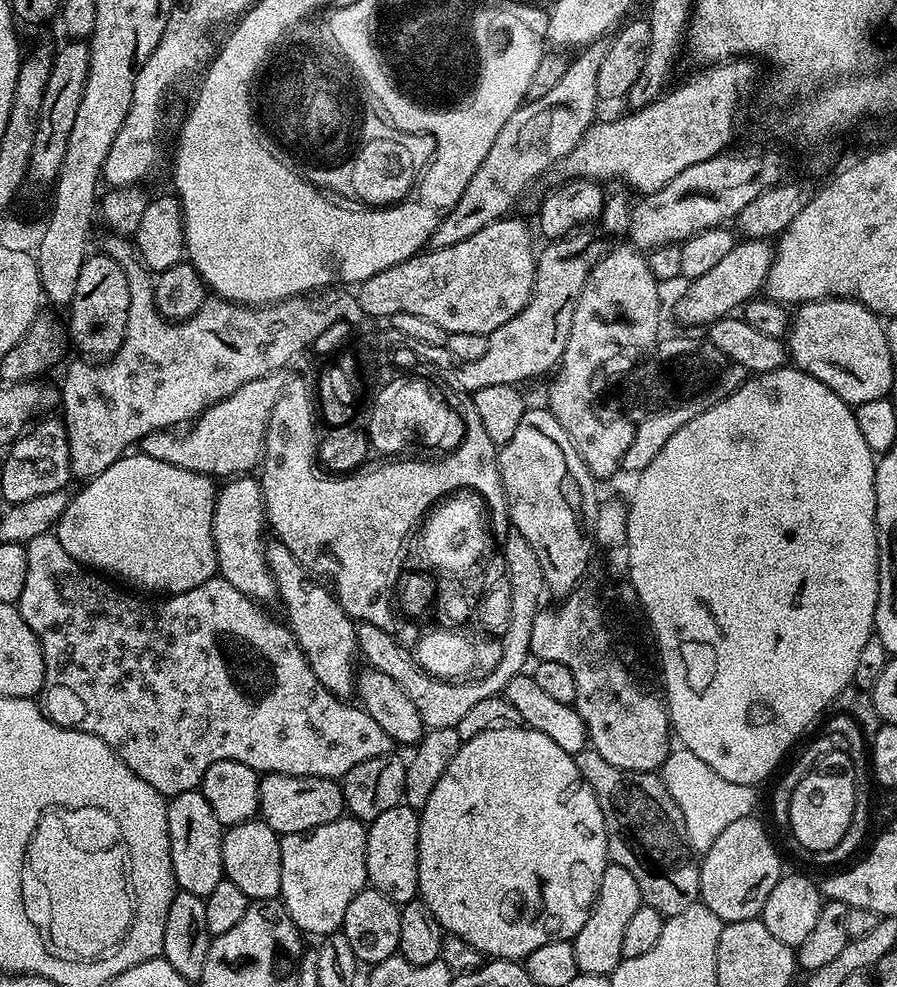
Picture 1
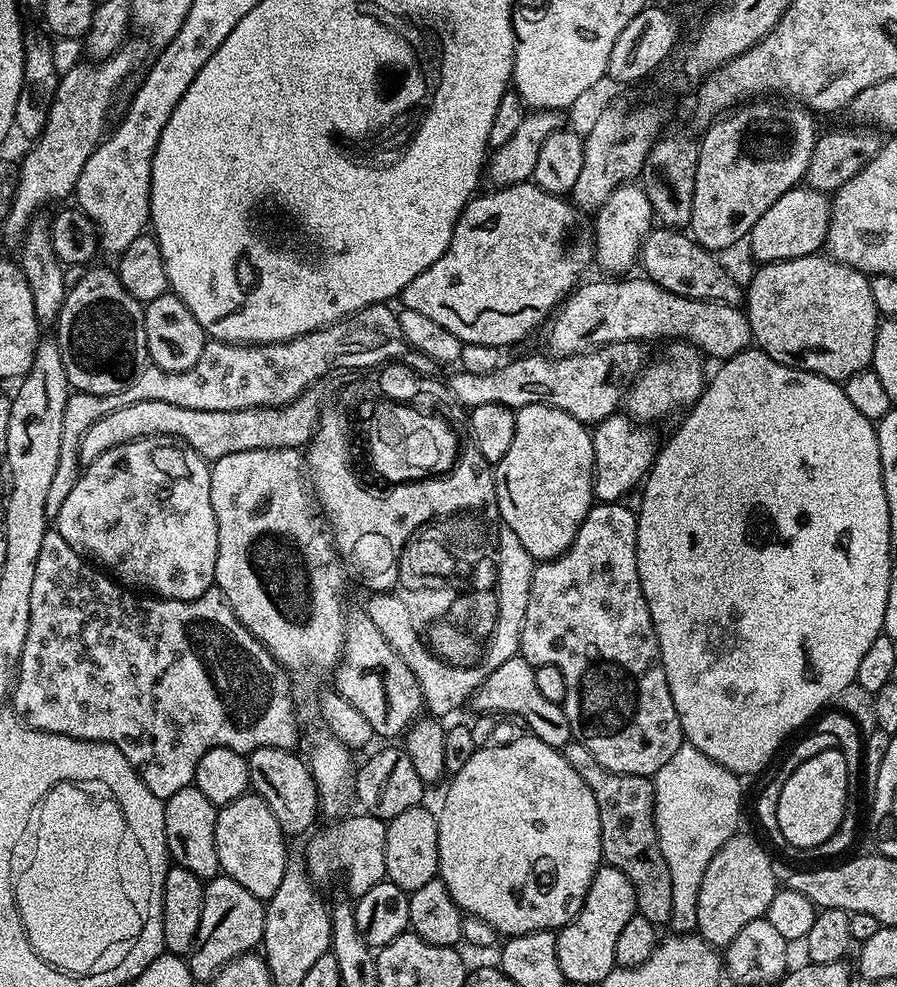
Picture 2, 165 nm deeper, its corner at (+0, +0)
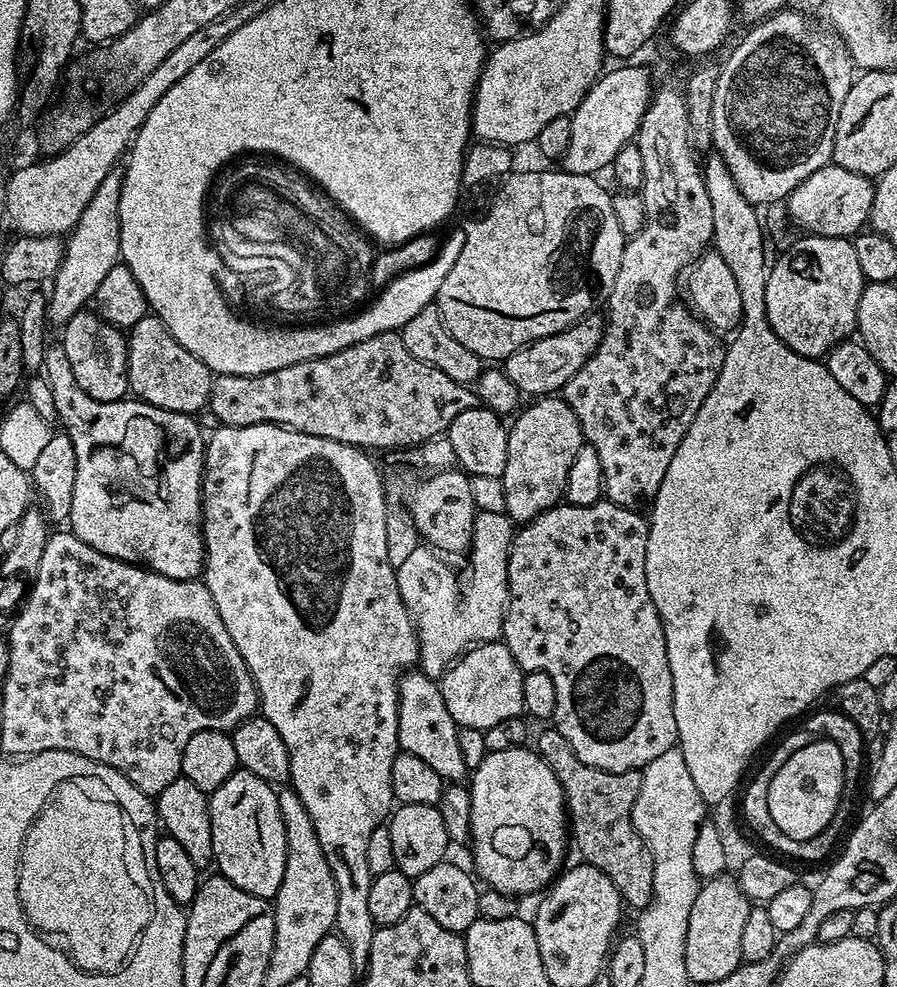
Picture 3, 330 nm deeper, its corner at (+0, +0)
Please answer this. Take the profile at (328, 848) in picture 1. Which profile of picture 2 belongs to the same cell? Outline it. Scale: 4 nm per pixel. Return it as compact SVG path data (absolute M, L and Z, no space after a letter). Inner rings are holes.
M359 814L345 815L337 819L325 832L320 832L308 844L308 852L303 853L304 863L308 865L308 874L313 881L332 880L341 876L352 898L358 898L370 890L379 880L385 879L386 870L386 830L385 821L377 816Z

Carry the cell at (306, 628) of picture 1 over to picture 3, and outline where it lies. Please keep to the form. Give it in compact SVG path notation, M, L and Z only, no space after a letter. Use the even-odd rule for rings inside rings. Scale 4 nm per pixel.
M408 670L401 675L398 686L398 738L399 751L422 758L446 782L460 782L469 775L466 762L462 762L462 749L458 747L458 726L442 702L440 685L419 670Z

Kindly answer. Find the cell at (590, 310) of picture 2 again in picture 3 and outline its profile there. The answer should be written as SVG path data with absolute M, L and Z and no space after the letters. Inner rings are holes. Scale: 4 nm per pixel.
M589 314L558 334L532 340L526 346L514 350L514 354L502 361L506 378L510 378L510 382L514 382L514 386L518 386L525 397L532 396L528 398L543 398L559 393L568 385L570 378L574 378L574 374L586 366L600 345L600 339L604 337L605 317L596 315Z

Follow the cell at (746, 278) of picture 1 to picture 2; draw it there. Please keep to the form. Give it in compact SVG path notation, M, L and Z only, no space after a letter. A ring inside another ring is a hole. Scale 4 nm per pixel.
M807 186L794 187L782 194L782 198L778 198L752 227L752 252L761 265L817 255L825 247L831 217L832 205L825 193Z

